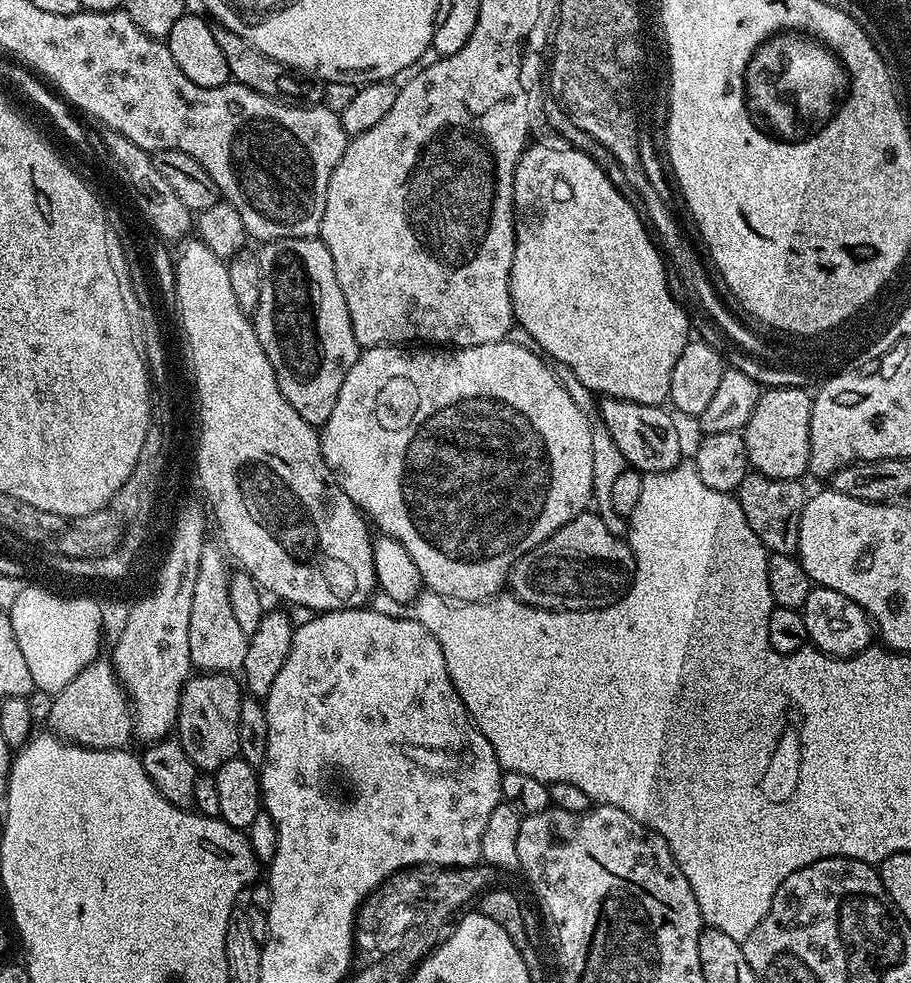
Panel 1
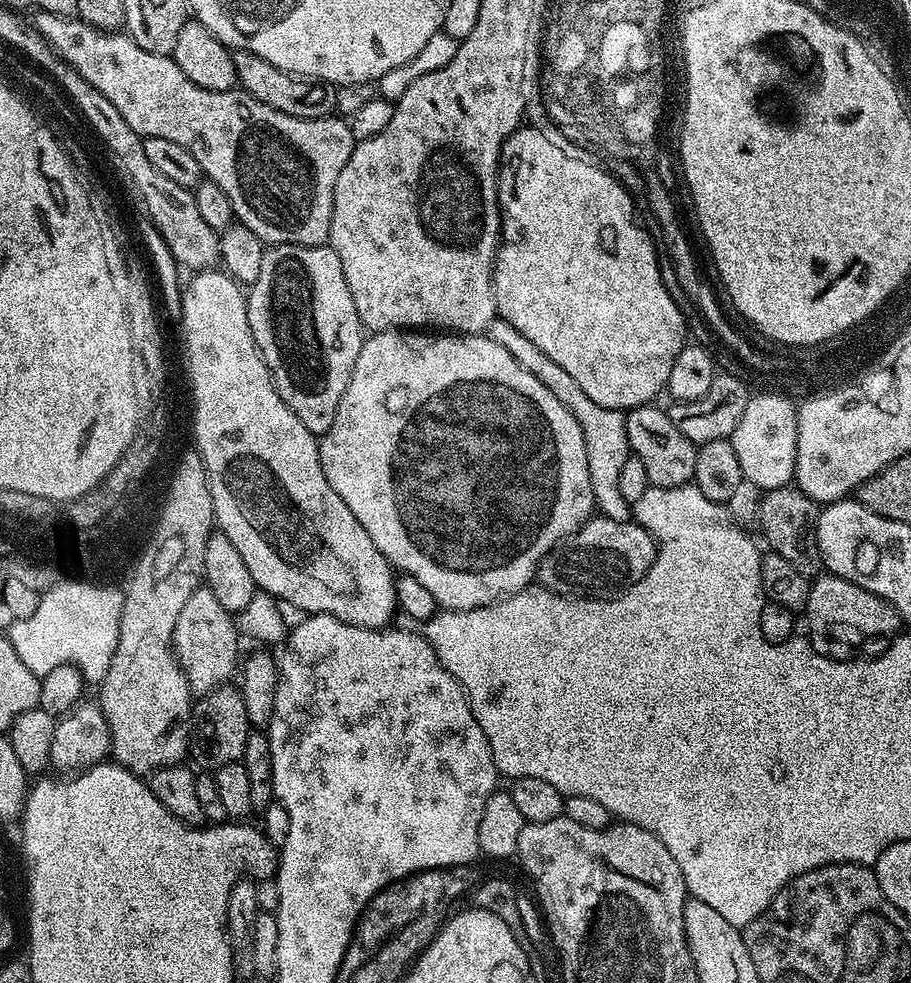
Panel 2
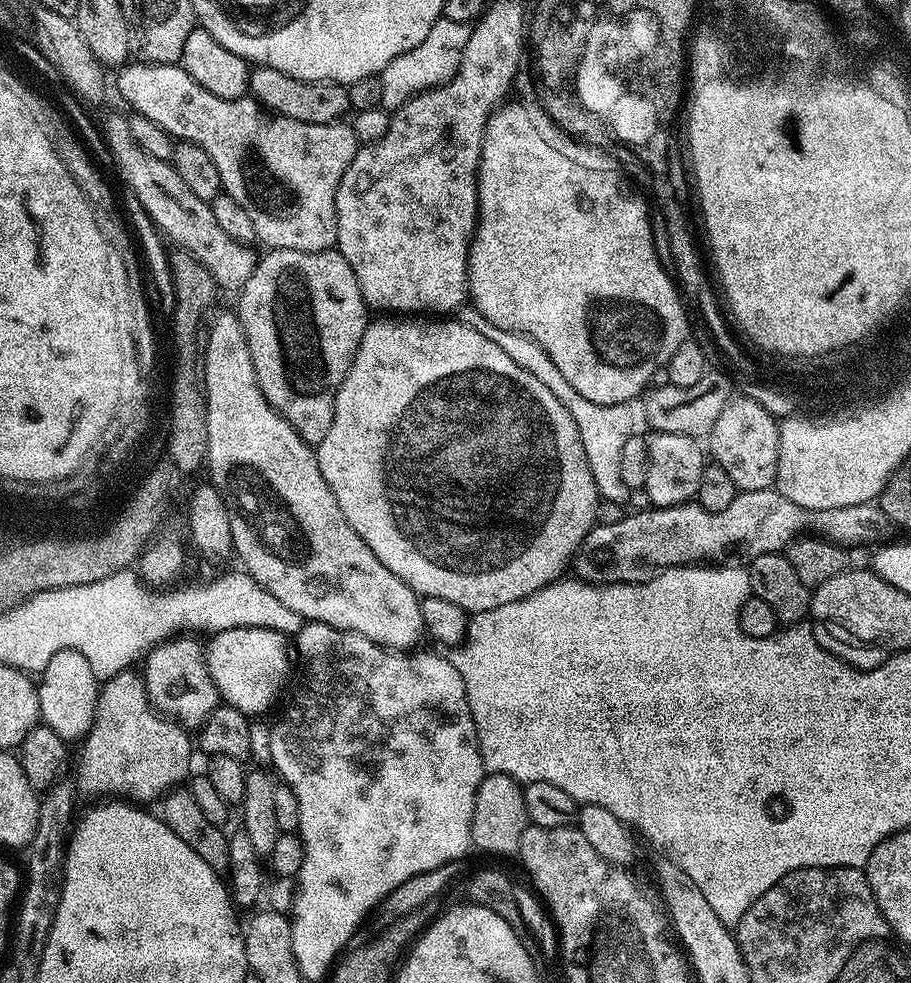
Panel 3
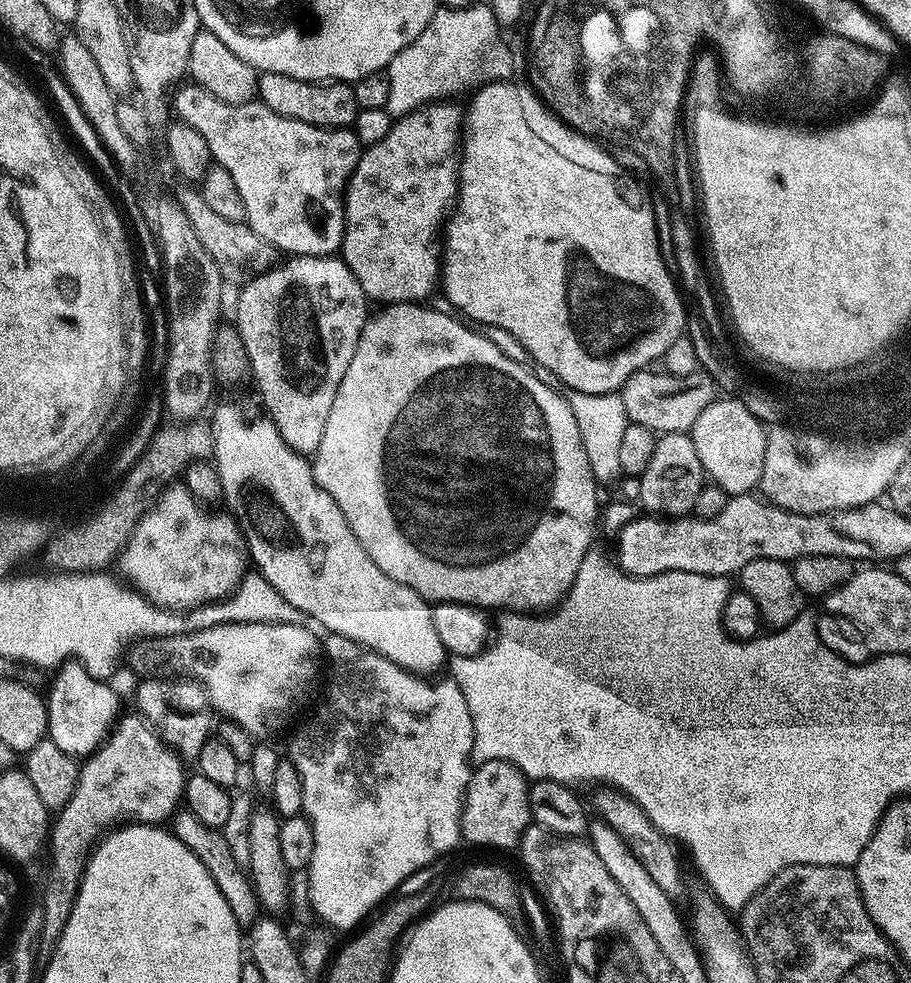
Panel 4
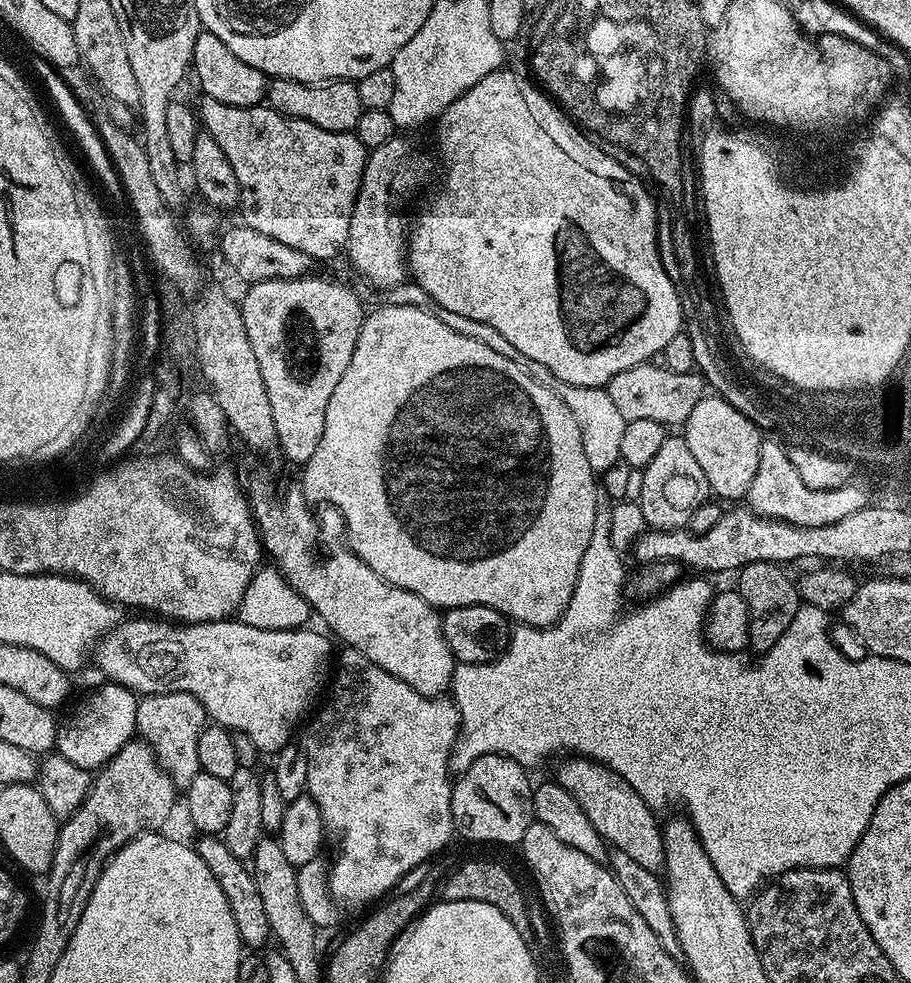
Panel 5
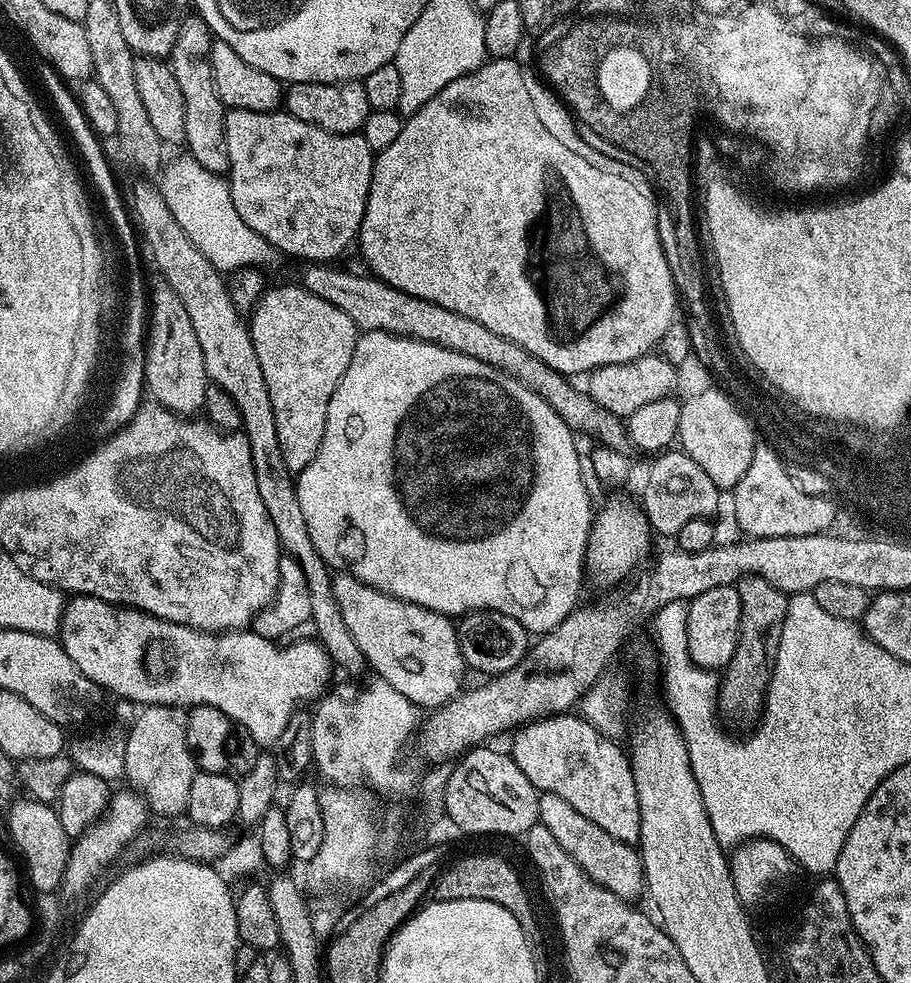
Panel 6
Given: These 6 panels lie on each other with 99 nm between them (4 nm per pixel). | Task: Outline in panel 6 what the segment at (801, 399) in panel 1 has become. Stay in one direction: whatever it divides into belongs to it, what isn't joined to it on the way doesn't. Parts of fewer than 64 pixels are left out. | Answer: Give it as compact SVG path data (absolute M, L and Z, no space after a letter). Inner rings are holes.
M716 386L696 392L680 405L678 430L679 447L702 468L714 486L720 490L735 488L742 474L746 474L758 443L757 429L737 402Z

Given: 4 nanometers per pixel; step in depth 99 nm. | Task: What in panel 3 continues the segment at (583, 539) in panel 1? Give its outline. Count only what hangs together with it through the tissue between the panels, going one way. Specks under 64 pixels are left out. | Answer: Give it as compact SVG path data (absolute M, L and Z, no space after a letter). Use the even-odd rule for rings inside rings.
M775 487L762 490L740 492L721 512L711 512L700 504L687 502L674 505L670 508L649 507L649 512L636 512L633 516L624 516L621 520L612 520L609 524L603 522L593 526L582 543L576 547L576 554L570 561L570 568L575 579L583 580L586 584L638 584L649 579L648 564L653 564L653 569L663 570L687 565L689 562L700 562L703 556L724 556L727 552L737 552L743 558L751 558L766 552L784 552L789 545L789 540L797 532L807 529L823 539L834 544L849 546L854 540L864 539L872 530L872 524L882 520L882 512L875 503L855 504L842 506L834 510L814 510L808 512L802 506L790 502Z

